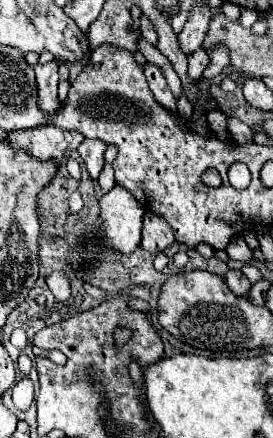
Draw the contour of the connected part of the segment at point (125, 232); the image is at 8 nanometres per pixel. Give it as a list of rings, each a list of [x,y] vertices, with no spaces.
[[[115,186],[101,198],[101,228],[105,234],[105,244],[123,254],[133,252],[141,242],[141,226],[143,226],[141,204],[135,198]]]

